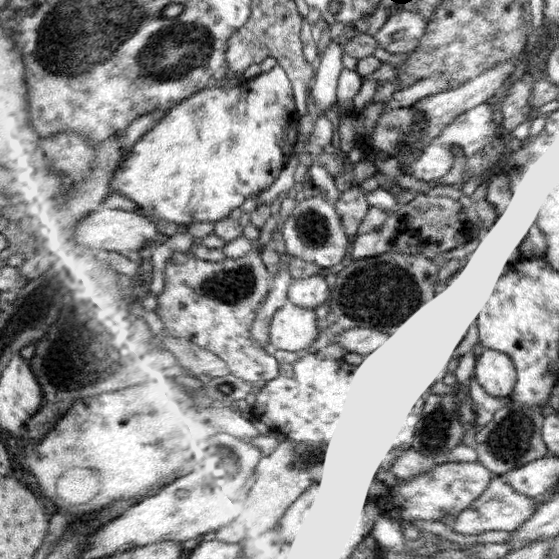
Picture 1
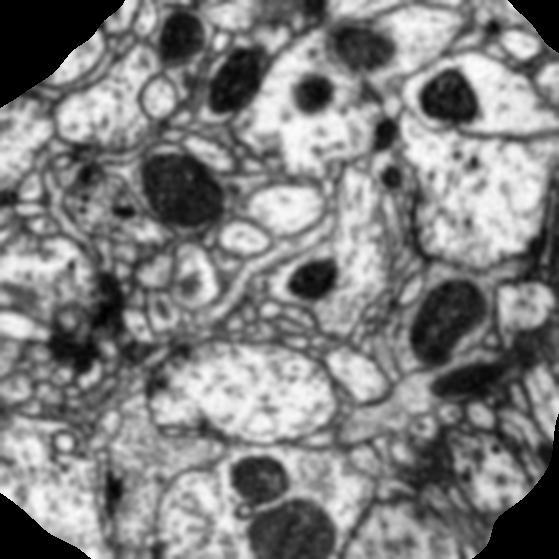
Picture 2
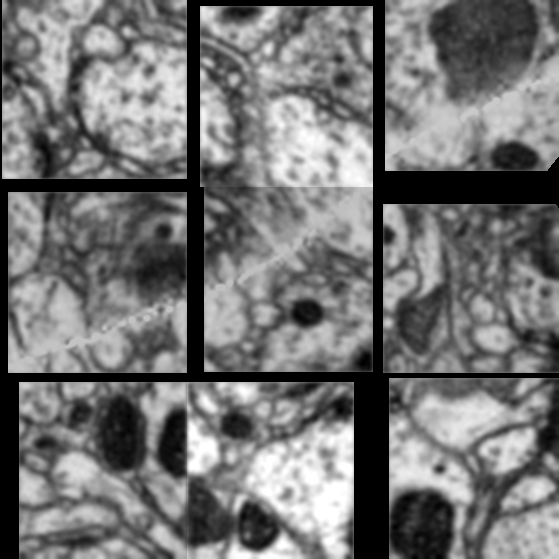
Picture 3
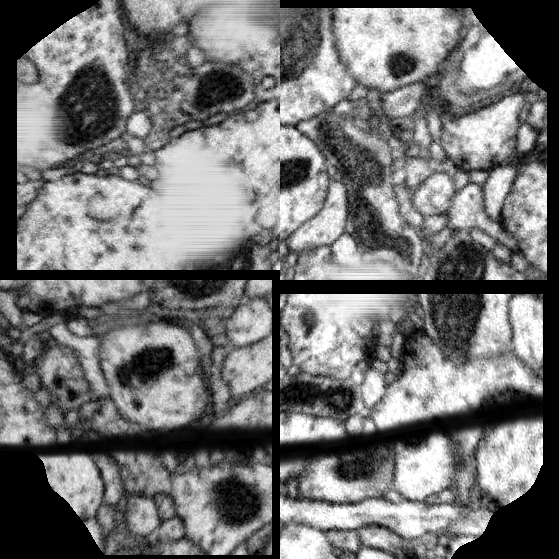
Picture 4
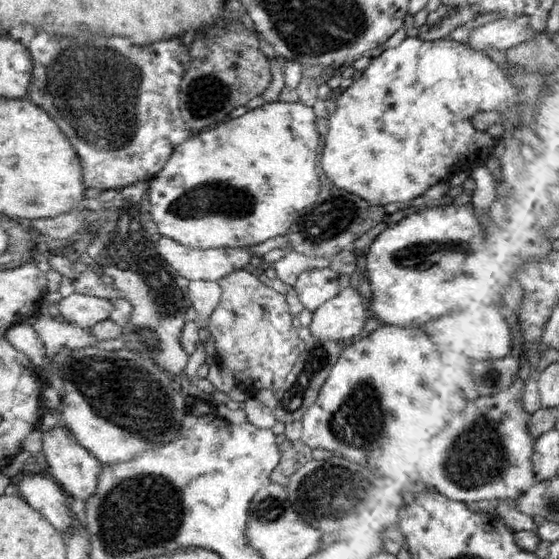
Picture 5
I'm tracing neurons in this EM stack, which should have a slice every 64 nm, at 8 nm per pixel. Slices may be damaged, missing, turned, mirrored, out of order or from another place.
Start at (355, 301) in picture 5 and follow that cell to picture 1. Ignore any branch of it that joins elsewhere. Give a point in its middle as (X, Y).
(296, 328)

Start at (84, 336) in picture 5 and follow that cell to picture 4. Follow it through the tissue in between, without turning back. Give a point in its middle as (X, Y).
(467, 212)

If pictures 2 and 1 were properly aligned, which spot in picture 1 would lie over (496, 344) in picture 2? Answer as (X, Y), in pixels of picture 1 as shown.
(22, 349)

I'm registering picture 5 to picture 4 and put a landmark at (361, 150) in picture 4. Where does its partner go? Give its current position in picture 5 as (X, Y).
(116, 237)

